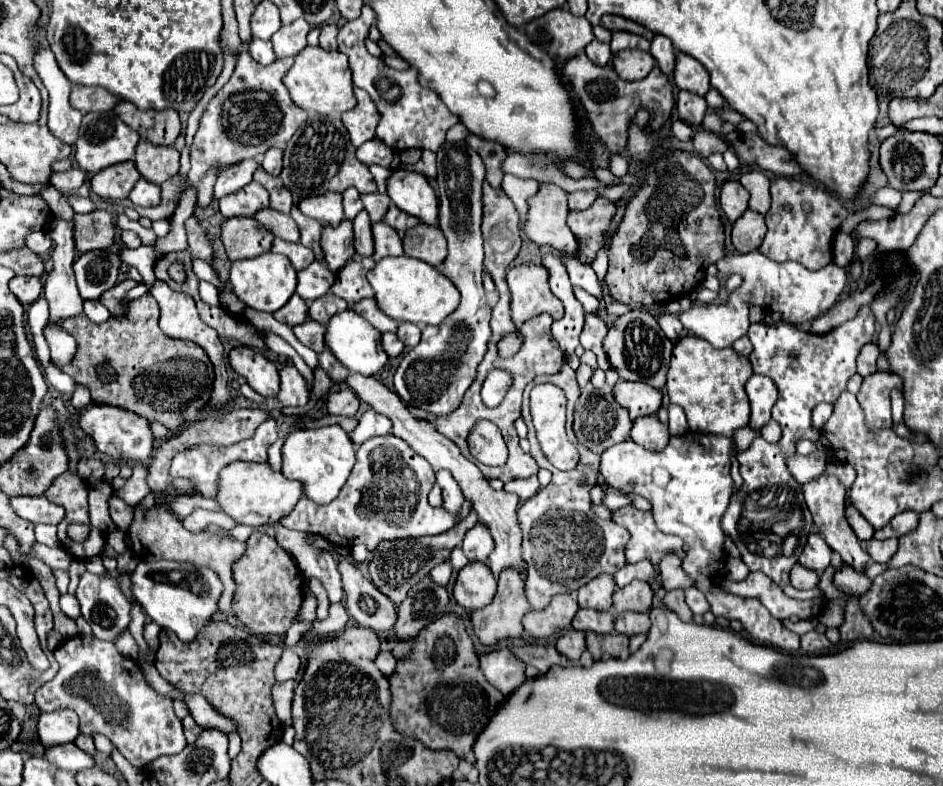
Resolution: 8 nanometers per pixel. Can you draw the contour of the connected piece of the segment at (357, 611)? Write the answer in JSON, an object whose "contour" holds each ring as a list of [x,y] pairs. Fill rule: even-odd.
{"contour":[[[340,560],[338,570],[342,576],[342,590],[346,594],[346,610],[358,622],[358,626],[376,632],[392,630],[398,620],[396,606],[376,590],[376,586],[354,562]]]}

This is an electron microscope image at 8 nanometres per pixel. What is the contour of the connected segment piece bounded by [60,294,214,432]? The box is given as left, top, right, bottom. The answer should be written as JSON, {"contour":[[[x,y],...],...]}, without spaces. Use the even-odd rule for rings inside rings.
{"contour":[[[144,294],[142,298],[136,298],[126,308],[126,318],[116,320],[110,318],[102,324],[90,322],[84,314],[61,320],[60,324],[68,334],[76,338],[76,354],[68,366],[62,370],[70,374],[78,384],[88,386],[92,394],[92,402],[98,404],[110,404],[118,408],[132,410],[134,414],[140,414],[148,420],[158,420],[168,430],[180,430],[182,424],[194,422],[200,414],[200,410],[210,400],[210,390],[214,382],[214,370],[206,356],[206,352],[188,340],[172,340],[158,328],[158,316],[160,308],[152,294]]]}

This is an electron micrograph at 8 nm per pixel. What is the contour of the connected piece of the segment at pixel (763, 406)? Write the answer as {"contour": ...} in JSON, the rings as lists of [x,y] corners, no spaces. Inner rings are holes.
{"contour":[[[754,374],[746,382],[746,394],[750,398],[752,414],[750,414],[750,428],[760,430],[764,424],[770,422],[770,408],[776,404],[778,390],[770,378],[762,378]]]}

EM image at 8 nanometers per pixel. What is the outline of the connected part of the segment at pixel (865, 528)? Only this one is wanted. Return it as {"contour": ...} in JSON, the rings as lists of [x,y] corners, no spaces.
{"contour":[[[848,506],[848,508],[846,508],[846,518],[848,518],[848,524],[852,526],[854,534],[856,534],[860,540],[870,540],[870,538],[872,538],[874,528],[870,526],[870,522],[868,522],[854,506]]]}

